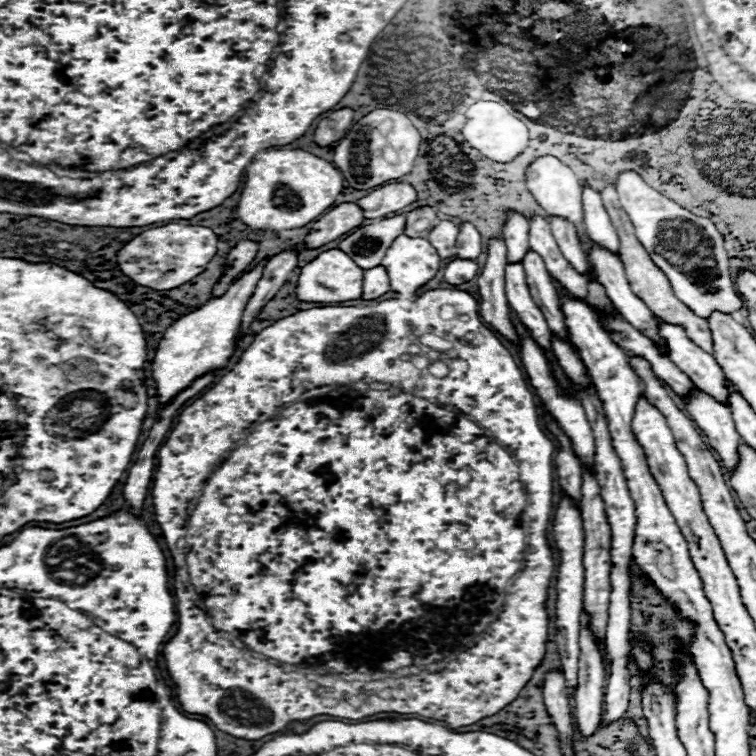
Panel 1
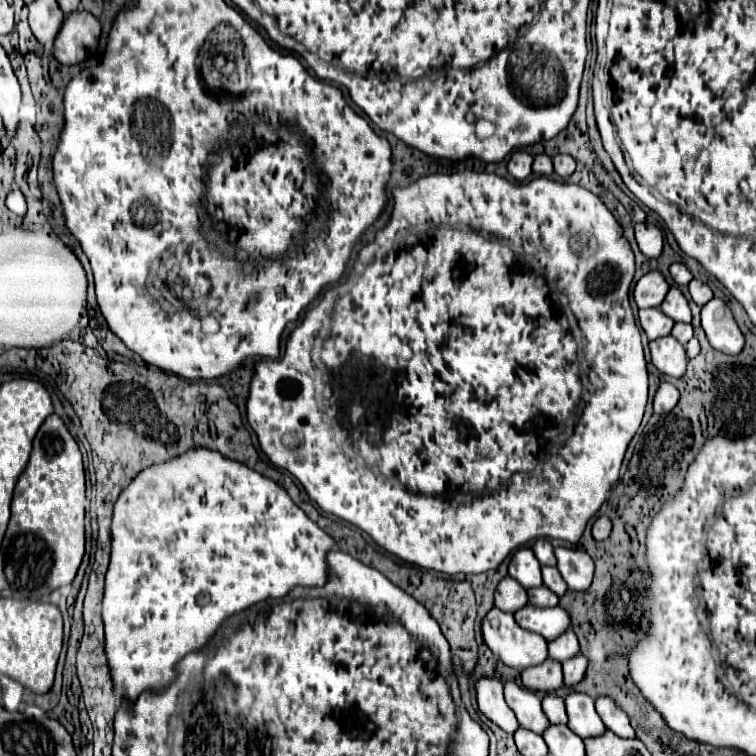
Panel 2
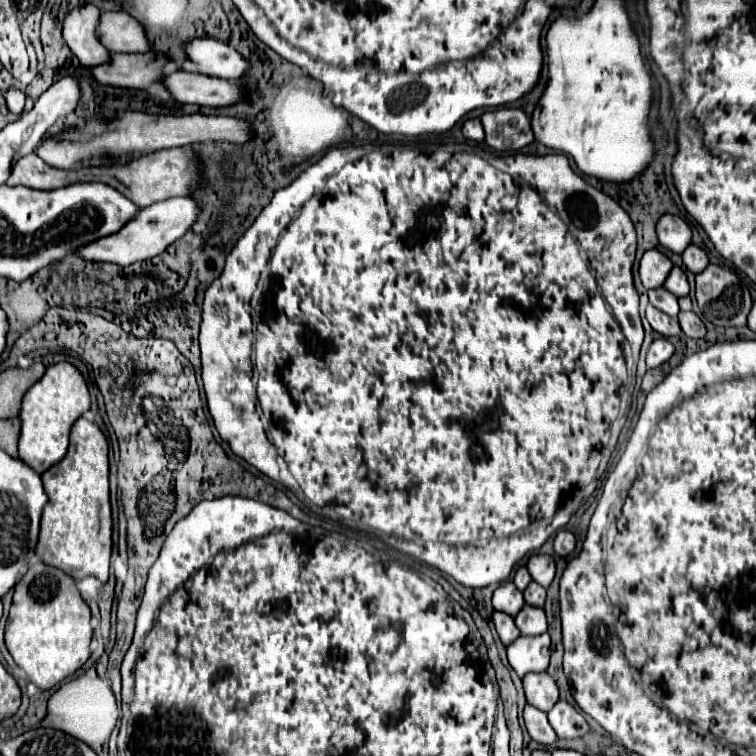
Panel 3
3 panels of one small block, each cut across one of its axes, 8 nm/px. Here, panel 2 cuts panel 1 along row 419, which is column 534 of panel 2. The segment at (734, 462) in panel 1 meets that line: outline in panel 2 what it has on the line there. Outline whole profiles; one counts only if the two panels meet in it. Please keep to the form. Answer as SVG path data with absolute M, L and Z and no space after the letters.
M514 680L504 682L504 696L508 706L514 710L522 728L528 728L536 734L542 734L544 728L550 724L542 712L540 696L534 690L526 690L524 686L516 684Z

